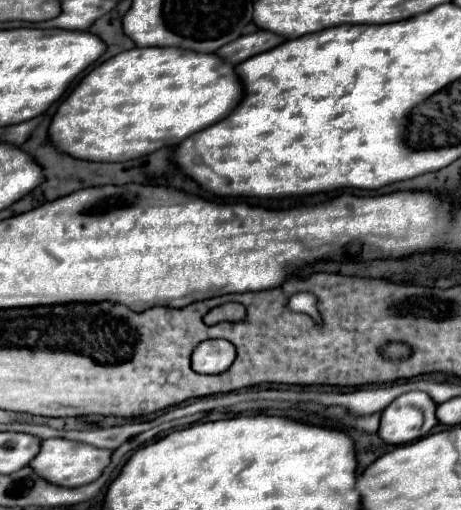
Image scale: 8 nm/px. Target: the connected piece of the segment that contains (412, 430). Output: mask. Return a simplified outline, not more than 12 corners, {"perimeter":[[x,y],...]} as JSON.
{"perimeter":[[409,391],[383,411],[379,437],[421,439],[439,423],[425,391]]}

